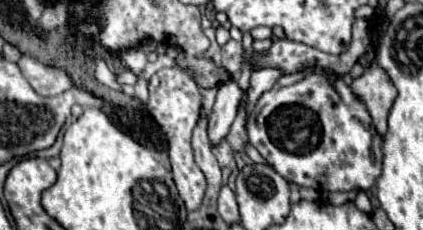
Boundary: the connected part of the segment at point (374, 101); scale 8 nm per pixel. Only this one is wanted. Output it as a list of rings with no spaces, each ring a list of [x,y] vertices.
[[[373,62],[359,78],[353,80],[351,88],[353,94],[367,104],[377,132],[383,136],[387,132],[389,110],[397,98],[397,88],[391,84],[387,72]]]

